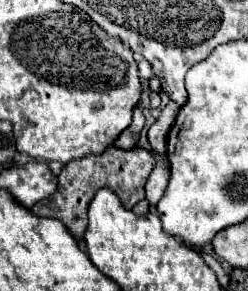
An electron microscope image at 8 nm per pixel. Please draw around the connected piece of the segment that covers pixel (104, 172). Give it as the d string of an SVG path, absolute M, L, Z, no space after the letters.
M108 146L106 154L102 154L102 158L90 156L90 158L82 158L78 162L70 162L70 166L64 166L58 176L58 190L50 198L34 204L32 212L38 216L50 216L50 218L62 220L64 226L72 234L82 238L86 224L88 224L86 210L88 210L88 204L94 198L96 190L106 188L106 186L112 188L120 196L122 204L130 210L136 202L144 200L144 184L152 172L152 168L154 168L154 158L148 150L144 150L144 148L124 150L124 148Z

